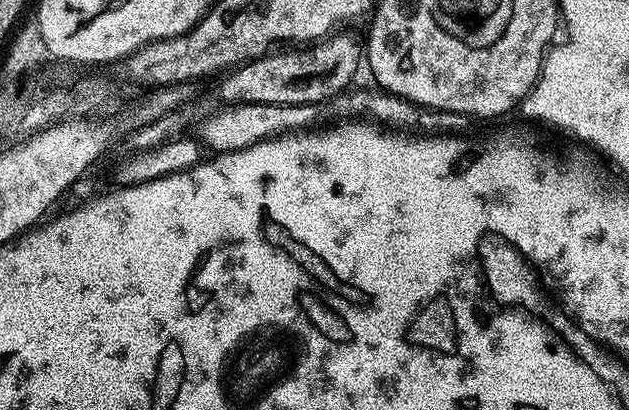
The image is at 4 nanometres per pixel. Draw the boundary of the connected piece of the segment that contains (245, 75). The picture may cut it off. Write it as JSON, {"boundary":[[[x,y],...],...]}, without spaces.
{"boundary":[[[332,35],[322,41],[308,44],[306,47],[291,47],[286,51],[268,53],[266,57],[259,57],[256,61],[248,61],[220,76],[219,97],[223,105],[244,105],[245,103],[281,103],[282,105],[298,105],[311,103],[316,99],[315,89],[323,97],[331,97],[335,89],[339,89],[355,73],[359,61],[361,65],[361,45],[351,37]]]}

